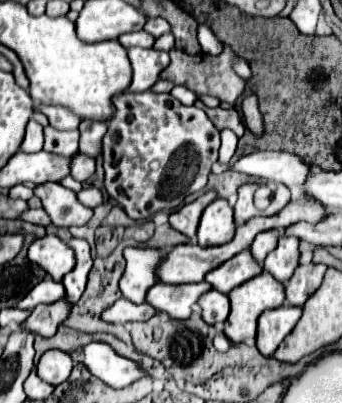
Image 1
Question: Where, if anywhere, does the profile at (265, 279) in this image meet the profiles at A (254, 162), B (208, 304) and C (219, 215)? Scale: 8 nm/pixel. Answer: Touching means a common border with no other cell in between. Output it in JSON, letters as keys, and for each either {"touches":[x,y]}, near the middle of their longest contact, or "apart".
{"A":"apart","B":{"touches":[229,308]},"C":"apart"}

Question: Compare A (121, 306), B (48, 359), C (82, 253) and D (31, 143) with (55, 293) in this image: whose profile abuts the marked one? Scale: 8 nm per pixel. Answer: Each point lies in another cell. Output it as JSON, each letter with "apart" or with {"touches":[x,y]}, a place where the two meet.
{"A":"apart","B":"apart","C":{"touches":[64,288]},"D":"apart"}

